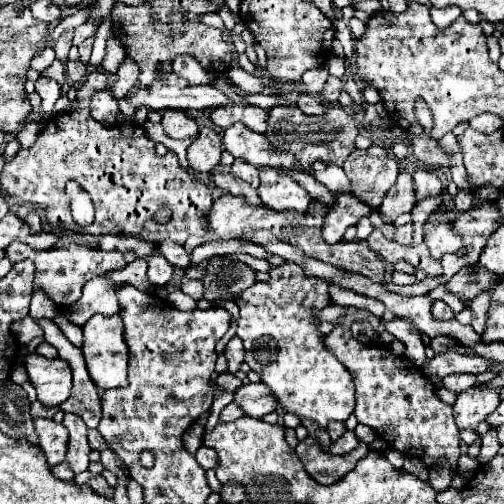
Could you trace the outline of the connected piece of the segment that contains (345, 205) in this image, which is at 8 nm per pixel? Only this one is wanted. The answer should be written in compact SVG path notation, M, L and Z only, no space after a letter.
M335 192L335 204L327 206L327 214L323 218L321 234L327 244L337 244L343 240L343 234L349 226L357 224L359 218L365 218L371 214L371 208L357 200L351 194Z

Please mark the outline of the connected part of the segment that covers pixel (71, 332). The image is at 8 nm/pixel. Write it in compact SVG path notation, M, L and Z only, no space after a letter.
M57 314L53 318L53 322L57 322L57 326L63 330L63 334L69 338L69 342L73 342L75 346L81 346L81 328L73 326L63 314Z

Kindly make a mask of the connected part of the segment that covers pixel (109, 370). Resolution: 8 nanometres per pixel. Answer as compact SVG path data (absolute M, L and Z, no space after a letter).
M93 316L83 324L83 356L85 364L89 370L89 376L95 386L107 390L107 388L117 388L117 386L127 386L127 346L125 340L121 338L121 320L115 316Z

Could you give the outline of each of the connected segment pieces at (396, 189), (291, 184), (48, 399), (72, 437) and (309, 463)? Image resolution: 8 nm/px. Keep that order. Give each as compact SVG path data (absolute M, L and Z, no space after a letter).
M399 174L397 182L389 188L383 204L381 204L381 216L387 222L395 222L395 218L403 212L411 212L415 204L415 192L413 192L413 178L411 174Z
M259 168L259 178L261 184L257 188L257 194L265 206L279 212L283 210L297 210L301 214L307 212L311 196L295 180L273 168Z
M25 354L23 364L37 390L37 400L43 406L59 406L69 398L71 370L65 360L47 360L39 354Z
M65 414L61 422L69 430L69 444L67 444L67 462L73 470L73 474L79 474L87 470L89 466L89 440L87 440L87 426L81 422L77 414Z
M309 436L297 444L295 452L297 452L299 460L303 462L305 470L309 472L309 476L313 480L317 480L319 484L333 484L333 482L337 482L349 470L353 470L357 460L361 458L359 450L353 450L351 454L345 454L345 456L333 456L329 452L323 452L319 448L317 440L313 440Z

